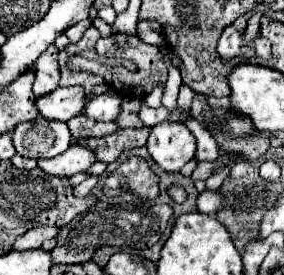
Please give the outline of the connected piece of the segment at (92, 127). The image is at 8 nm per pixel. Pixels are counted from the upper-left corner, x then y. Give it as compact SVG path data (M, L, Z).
M77 115L71 121L67 121L71 135L75 139L87 139L87 137L101 137L101 135L109 135L117 129L115 123L103 123L103 121L93 121L89 117Z

